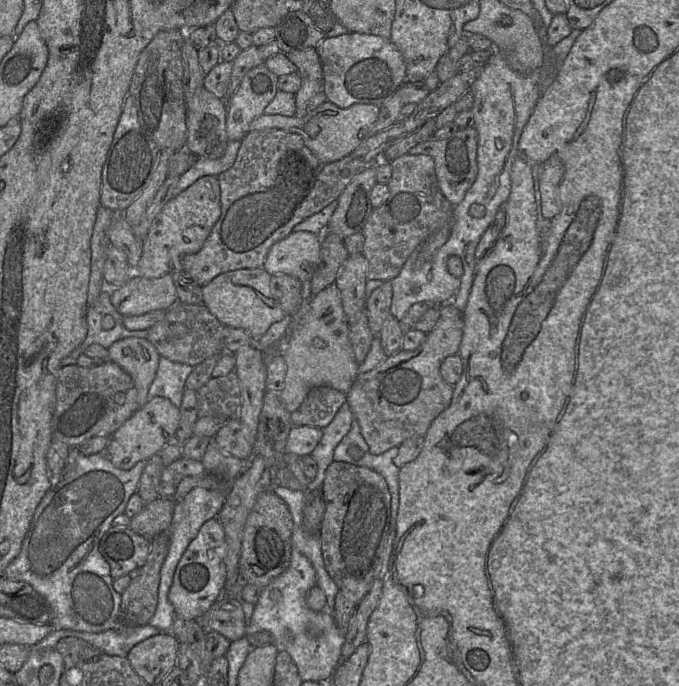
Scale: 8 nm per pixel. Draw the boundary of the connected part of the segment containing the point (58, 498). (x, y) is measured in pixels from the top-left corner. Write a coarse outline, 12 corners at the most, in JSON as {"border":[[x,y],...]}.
{"border":[[70,448],[3,575],[54,630],[122,624],[99,543],[147,461]]}

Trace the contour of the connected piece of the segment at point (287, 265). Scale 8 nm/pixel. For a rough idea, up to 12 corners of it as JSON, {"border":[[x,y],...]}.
{"border":[[292,232],[270,248],[263,268],[302,283],[308,302],[322,238]]}

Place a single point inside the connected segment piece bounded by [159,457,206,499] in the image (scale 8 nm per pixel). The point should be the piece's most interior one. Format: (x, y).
(171, 476)

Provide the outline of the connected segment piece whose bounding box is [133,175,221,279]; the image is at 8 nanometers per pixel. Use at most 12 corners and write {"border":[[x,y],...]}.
{"border":[[219,181],[172,197],[141,242],[133,271],[182,272],[220,215]]}

